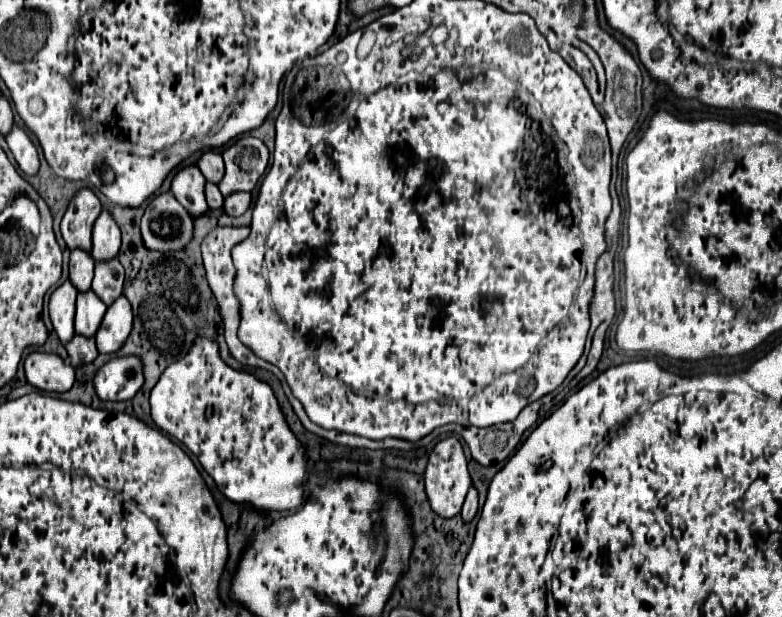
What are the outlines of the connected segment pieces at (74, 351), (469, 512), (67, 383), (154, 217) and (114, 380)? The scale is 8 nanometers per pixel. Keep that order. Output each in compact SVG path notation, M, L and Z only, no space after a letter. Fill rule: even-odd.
M75 334L67 344L65 344L67 352L69 352L69 360L73 366L79 366L79 364L89 364L97 358L97 346L95 346L95 340L93 338L87 338L87 336L79 336Z
M475 486L469 488L467 492L467 498L465 498L465 504L463 504L463 510L461 510L461 516L465 522L471 522L473 516L477 514L477 500L479 500L479 494L475 490Z
M31 352L25 358L25 378L45 392L67 392L75 382L75 368L59 354Z
M161 192L145 208L141 236L151 250L181 250L193 236L193 218L171 192Z
M139 356L111 358L93 376L93 388L101 400L131 400L141 386L143 362Z

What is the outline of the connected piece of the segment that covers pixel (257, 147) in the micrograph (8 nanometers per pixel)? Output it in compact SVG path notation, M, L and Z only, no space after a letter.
M243 136L235 140L231 146L223 150L225 160L225 176L219 182L219 190L223 196L231 192L251 192L259 178L265 174L269 162L267 146L253 136Z

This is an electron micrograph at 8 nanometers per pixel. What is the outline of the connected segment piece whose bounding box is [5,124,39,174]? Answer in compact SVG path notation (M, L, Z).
M13 124L11 132L5 136L9 150L13 152L13 158L17 160L19 168L25 174L37 174L39 170L39 158L37 158L37 148L31 142L29 134L25 130L21 130L17 124Z

